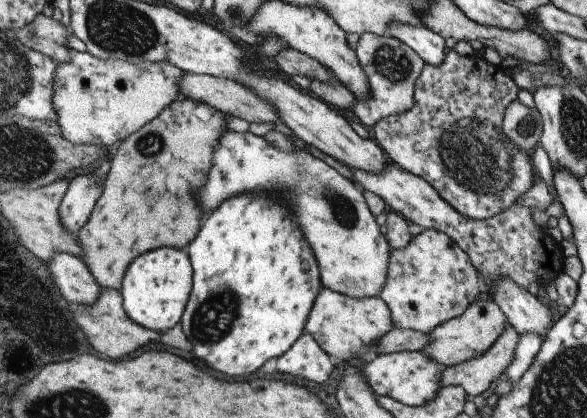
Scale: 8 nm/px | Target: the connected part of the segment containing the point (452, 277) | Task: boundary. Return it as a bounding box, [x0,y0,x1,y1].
[378,229,483,333]

